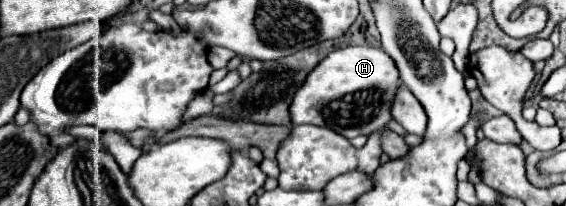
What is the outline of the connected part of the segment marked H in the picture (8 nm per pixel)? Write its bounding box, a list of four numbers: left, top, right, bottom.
[290,47,400,139]

